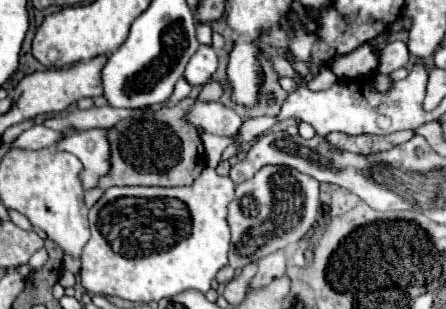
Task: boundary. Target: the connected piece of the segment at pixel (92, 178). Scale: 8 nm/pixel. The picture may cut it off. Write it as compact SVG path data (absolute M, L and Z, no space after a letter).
M88 129L88 131L68 131L64 139L56 145L60 151L74 153L82 165L82 185L92 189L98 185L98 177L108 173L108 139L104 137L106 129Z

